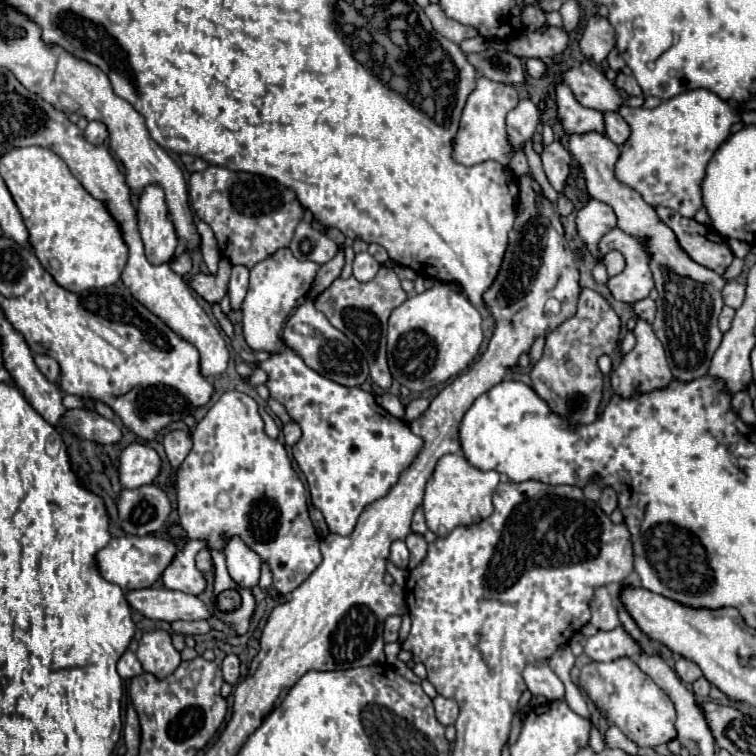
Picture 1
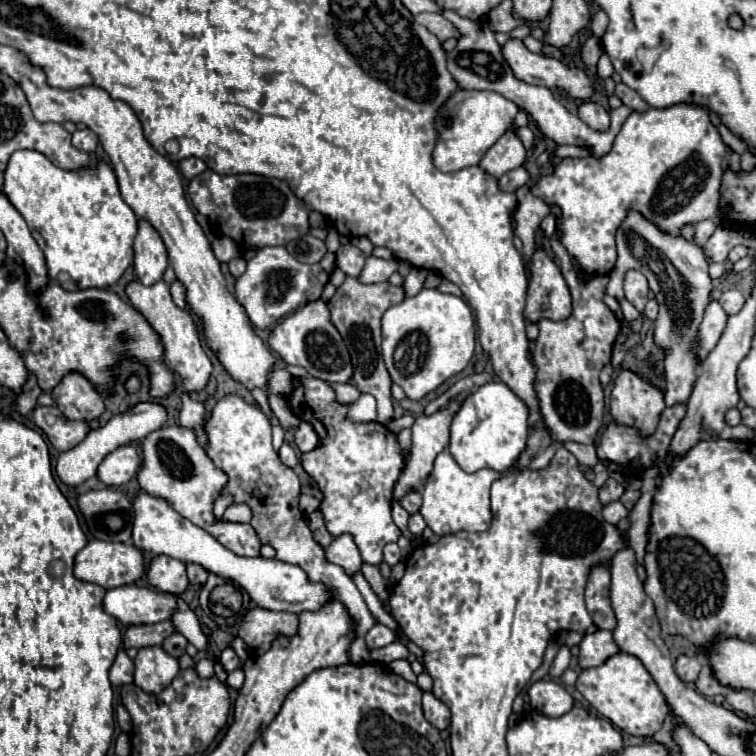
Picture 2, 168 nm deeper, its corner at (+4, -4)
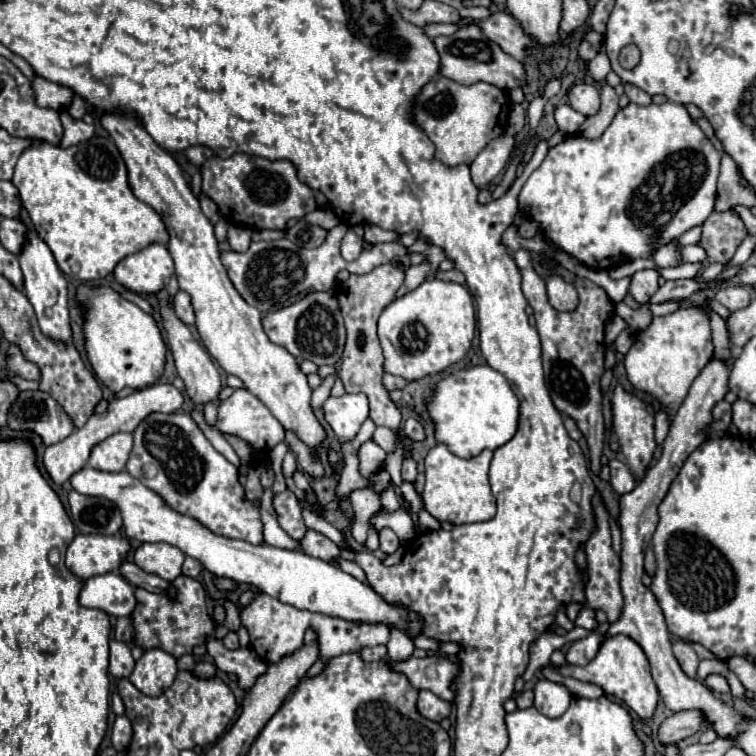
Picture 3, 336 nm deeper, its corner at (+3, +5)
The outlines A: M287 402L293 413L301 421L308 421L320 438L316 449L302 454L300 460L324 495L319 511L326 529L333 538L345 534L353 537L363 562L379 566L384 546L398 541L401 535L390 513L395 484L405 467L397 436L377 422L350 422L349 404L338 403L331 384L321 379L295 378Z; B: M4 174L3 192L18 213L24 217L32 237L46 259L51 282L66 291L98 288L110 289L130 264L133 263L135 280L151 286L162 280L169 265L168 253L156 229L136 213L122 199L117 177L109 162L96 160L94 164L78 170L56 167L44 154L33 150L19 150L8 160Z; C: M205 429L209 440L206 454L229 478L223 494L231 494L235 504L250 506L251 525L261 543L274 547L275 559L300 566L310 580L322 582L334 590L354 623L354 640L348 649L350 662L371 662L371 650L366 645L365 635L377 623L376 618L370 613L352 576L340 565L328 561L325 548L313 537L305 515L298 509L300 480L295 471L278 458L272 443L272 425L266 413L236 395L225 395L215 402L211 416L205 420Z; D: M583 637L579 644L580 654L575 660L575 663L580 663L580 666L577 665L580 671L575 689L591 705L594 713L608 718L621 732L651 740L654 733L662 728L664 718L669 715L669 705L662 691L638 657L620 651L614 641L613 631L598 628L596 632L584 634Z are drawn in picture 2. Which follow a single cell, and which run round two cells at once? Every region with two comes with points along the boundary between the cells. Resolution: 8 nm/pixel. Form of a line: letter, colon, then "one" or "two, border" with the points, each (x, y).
A: one
B: two, border (139, 220), (137, 233), (132, 244), (134, 252), (133, 262)
C: one
D: two, border (619, 651), (597, 666), (580, 670)

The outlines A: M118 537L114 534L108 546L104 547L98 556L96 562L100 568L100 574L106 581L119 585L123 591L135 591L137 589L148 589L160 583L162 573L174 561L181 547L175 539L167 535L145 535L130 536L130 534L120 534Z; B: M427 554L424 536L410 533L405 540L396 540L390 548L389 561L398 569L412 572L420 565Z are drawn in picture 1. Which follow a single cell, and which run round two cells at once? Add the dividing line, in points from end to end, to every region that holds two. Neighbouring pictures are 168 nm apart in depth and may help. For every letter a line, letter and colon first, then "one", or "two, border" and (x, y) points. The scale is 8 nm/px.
A: one
B: two, border (405, 540), (408, 550), (408, 570)

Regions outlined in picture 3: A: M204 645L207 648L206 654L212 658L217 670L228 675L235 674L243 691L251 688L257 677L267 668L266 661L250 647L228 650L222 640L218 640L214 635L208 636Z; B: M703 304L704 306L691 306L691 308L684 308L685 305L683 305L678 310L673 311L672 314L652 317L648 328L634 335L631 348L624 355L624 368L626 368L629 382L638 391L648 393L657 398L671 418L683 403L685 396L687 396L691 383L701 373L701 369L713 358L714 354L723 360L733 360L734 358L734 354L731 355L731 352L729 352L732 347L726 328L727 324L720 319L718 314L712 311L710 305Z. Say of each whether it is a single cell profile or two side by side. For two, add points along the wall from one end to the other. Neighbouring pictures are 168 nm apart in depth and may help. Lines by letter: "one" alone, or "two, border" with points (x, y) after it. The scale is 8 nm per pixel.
A: one
B: two, border (713, 312), (710, 315), (710, 325), (713, 351), (715, 353)

